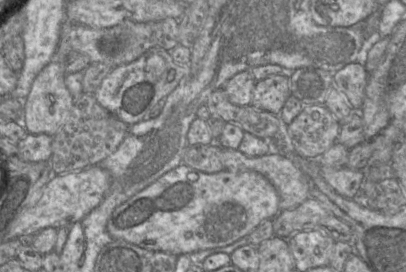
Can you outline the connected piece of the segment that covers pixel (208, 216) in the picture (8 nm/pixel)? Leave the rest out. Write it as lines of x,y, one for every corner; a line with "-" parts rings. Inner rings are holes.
181,163
119,205
108,220
108,233
113,239
121,239
144,249
179,256
233,244
250,234
266,219
273,219
280,211
278,191
266,177
258,172
226,169
216,173
199,171
198,180
192,181
188,178
188,174
194,171
198,170

